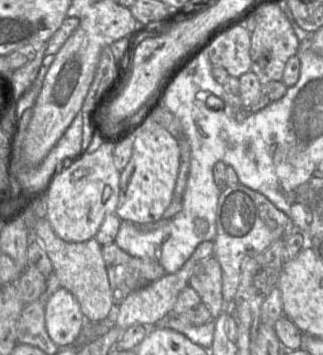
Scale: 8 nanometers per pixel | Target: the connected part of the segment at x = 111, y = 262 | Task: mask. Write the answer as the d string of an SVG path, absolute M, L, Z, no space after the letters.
M113 242L102 246L102 255L115 307L118 307L134 290L167 274L158 262L131 256Z

